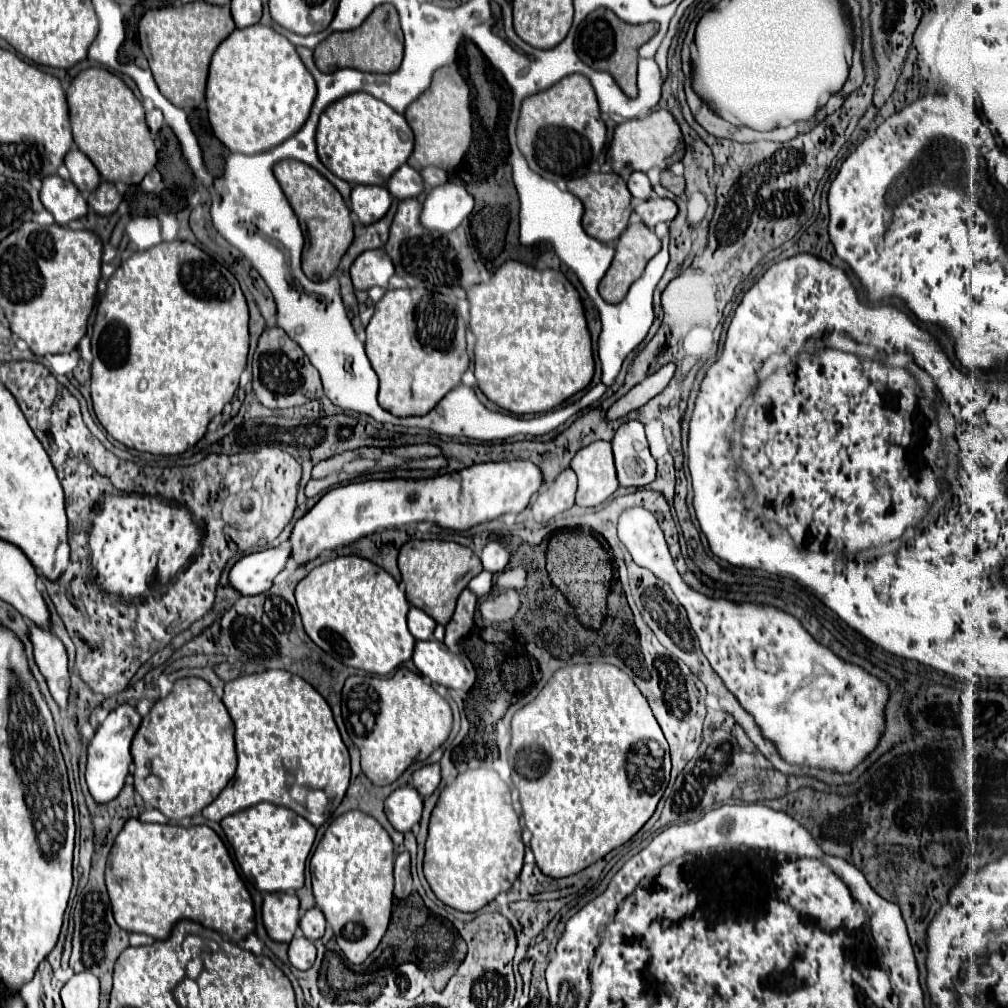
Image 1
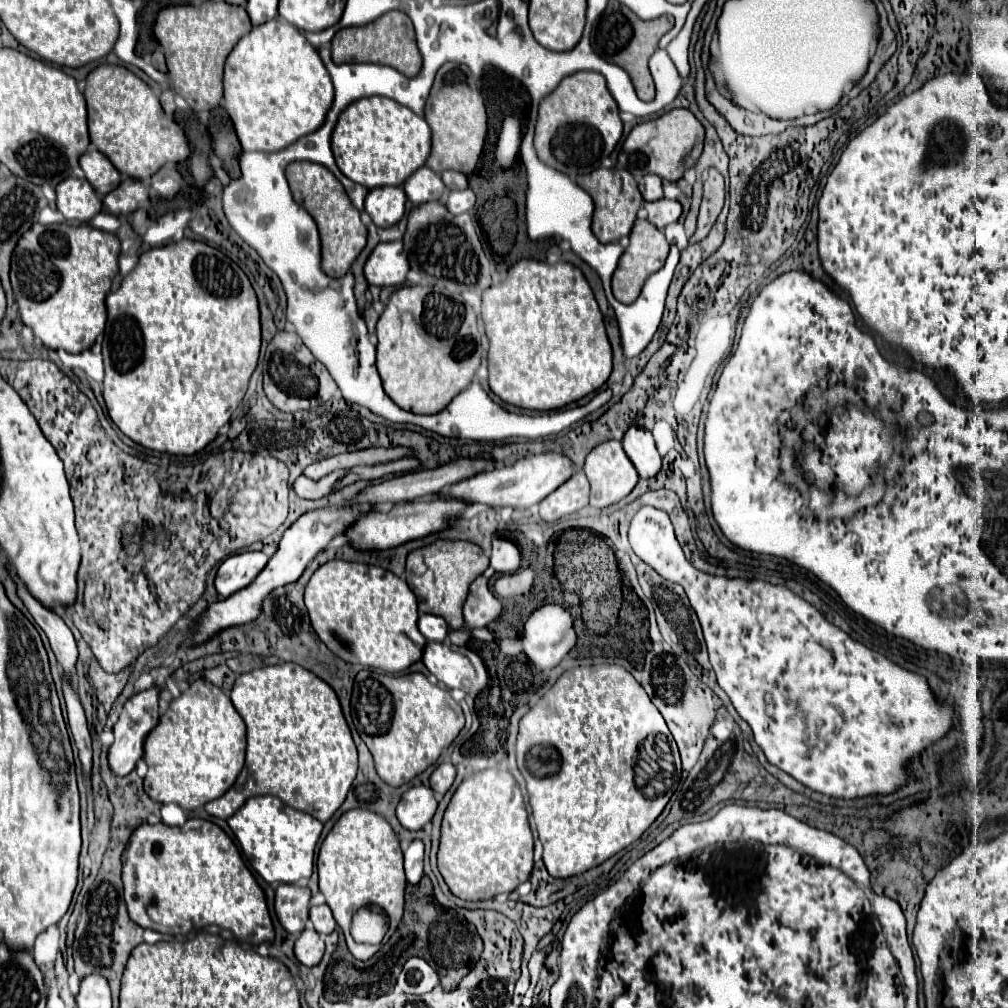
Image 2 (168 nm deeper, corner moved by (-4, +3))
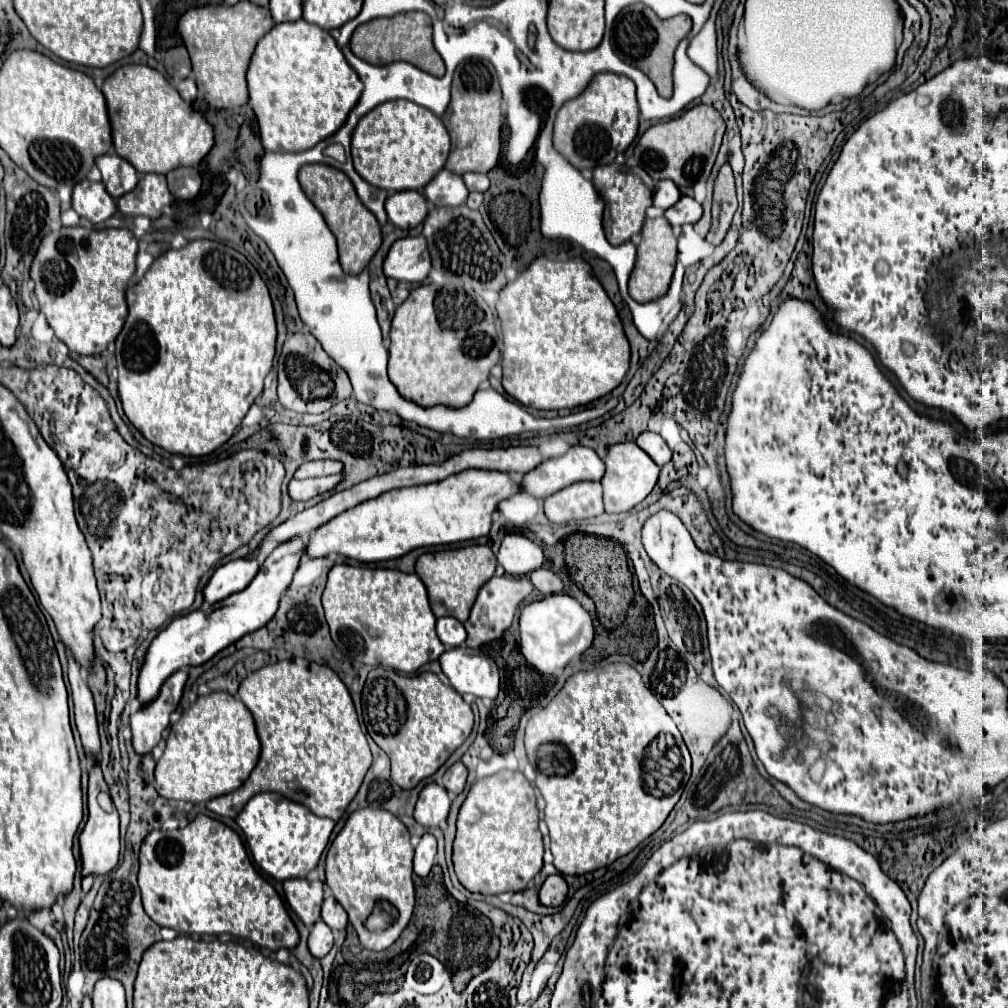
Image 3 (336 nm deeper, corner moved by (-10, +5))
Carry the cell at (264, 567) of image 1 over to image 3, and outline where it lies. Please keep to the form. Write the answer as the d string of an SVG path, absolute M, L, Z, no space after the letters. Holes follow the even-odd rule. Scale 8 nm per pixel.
M237 558L237 560L231 560L231 562L219 566L203 590L205 602L215 604L215 602L227 598L229 594L235 594L235 592L247 588L249 582L259 572L259 568L261 568L261 564L251 558L249 560Z

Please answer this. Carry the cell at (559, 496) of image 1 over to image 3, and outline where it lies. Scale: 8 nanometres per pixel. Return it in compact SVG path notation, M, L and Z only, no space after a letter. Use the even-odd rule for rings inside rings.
M575 482L545 500L545 514L553 524L569 520L583 520L603 514L601 484L599 482Z

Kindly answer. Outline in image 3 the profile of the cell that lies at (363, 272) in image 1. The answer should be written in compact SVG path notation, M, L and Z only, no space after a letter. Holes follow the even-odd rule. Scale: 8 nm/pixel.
M409 236L393 242L383 262L385 276L403 282L423 282L429 268L431 268L431 260L423 236L417 238Z

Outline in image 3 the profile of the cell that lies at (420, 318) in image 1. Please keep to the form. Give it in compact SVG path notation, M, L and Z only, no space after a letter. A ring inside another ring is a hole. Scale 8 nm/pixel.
M423 284L413 288L409 298L397 306L391 322L389 380L403 398L423 408L437 404L463 408L497 362L493 314L477 292L463 288L451 292L451 286Z

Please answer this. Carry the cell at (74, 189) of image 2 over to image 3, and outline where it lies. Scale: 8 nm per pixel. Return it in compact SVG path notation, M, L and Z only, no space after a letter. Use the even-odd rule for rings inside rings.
M81 180L73 186L73 210L91 224L101 224L117 212L115 200L107 194L103 182Z

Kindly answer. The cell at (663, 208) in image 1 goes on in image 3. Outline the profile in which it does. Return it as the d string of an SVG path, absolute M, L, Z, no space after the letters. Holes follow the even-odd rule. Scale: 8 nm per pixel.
M681 196L675 206L665 210L665 218L675 228L683 224L695 224L701 218L701 212L703 210L699 202L695 202L691 196Z

